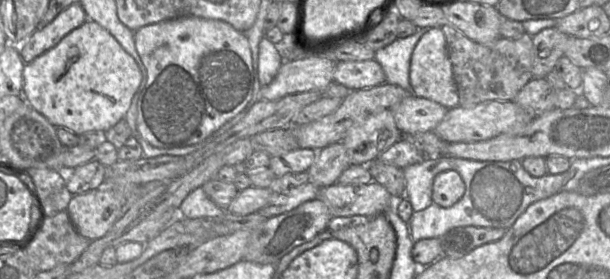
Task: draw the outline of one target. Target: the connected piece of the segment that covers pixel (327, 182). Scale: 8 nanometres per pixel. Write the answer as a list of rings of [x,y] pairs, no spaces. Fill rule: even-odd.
[[[341,142],[330,144],[316,151],[315,160],[307,171],[309,182],[320,188],[333,185],[349,165],[345,146]]]

